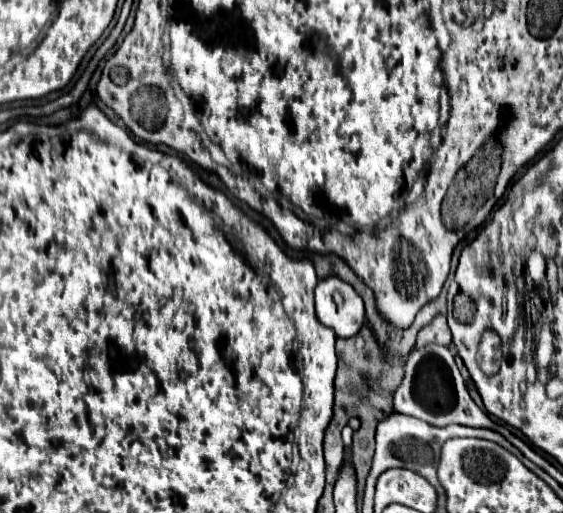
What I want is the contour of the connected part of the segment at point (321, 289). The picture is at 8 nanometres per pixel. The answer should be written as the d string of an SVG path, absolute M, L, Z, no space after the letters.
M328 277L318 283L318 287L316 287L316 315L322 321L322 325L334 329L336 337L354 337L366 319L362 297L358 297L354 287L346 281L342 281L340 277Z

